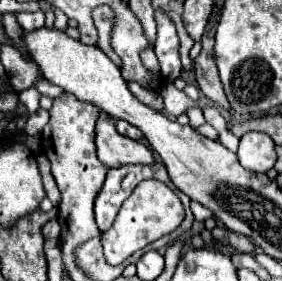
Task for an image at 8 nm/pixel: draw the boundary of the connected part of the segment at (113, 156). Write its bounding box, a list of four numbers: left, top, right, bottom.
[96,115,156,167]

